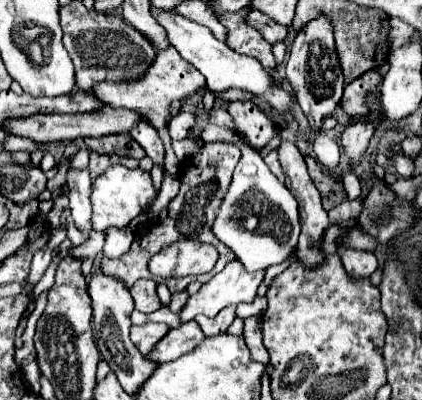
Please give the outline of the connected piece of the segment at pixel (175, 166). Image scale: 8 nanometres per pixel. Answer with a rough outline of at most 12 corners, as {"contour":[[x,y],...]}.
{"contour":[[173,46],[135,82],[101,82],[97,98],[143,112],[165,146],[165,170],[179,174],[167,120],[171,104],[205,86]]}

